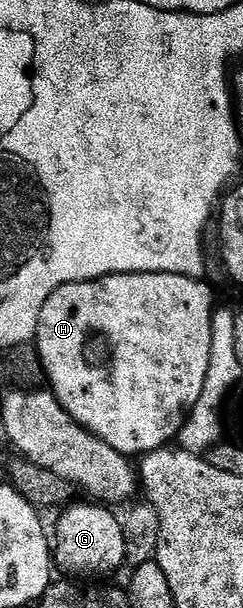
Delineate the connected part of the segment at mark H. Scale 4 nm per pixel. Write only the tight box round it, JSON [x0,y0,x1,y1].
[37,274,217,456]

